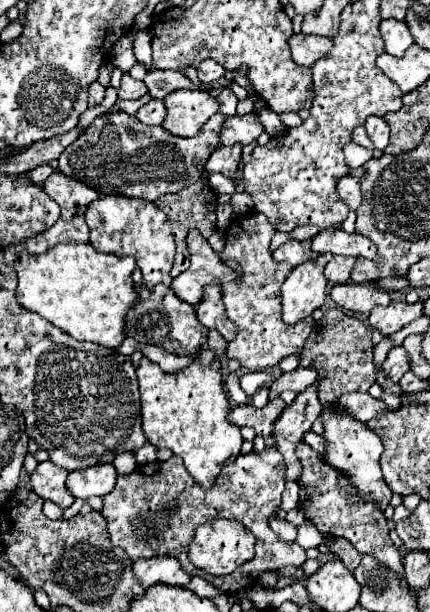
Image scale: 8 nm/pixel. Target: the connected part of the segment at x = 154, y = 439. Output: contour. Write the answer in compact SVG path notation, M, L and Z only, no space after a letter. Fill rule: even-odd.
M201 348L195 360L183 368L177 374L163 372L155 362L149 358L141 358L141 364L137 368L137 380L139 380L139 392L141 392L141 420L143 420L143 432L147 440L157 448L169 448L177 456L183 458L187 472L193 476L197 484L203 488L211 488L221 468L229 462L233 462L239 456L239 448L243 444L243 438L239 434L239 428L227 420L227 414L231 410L227 394L223 390L223 378L221 378L221 360L217 354L209 348Z

